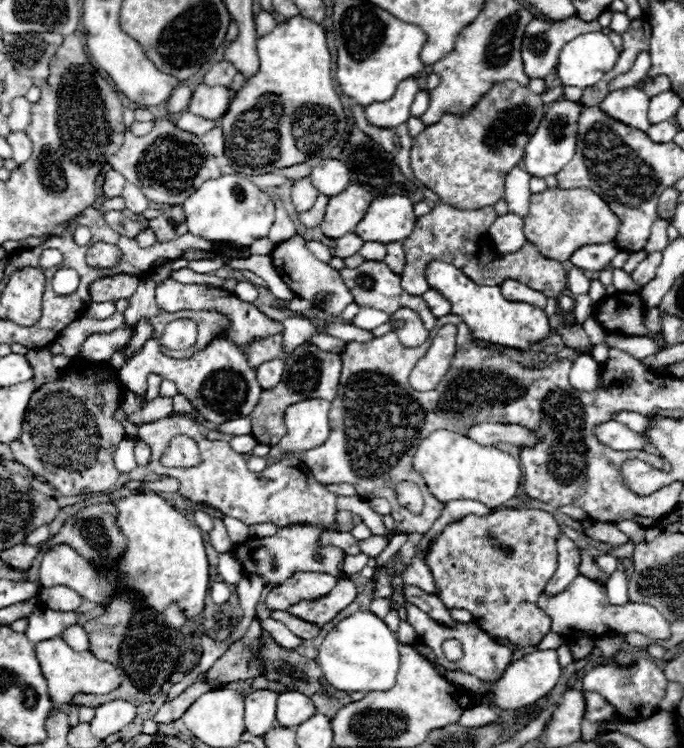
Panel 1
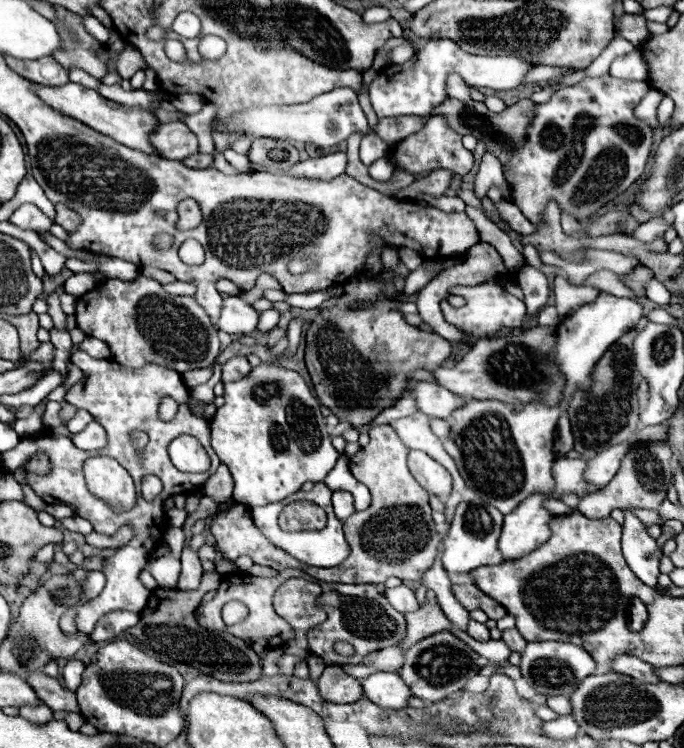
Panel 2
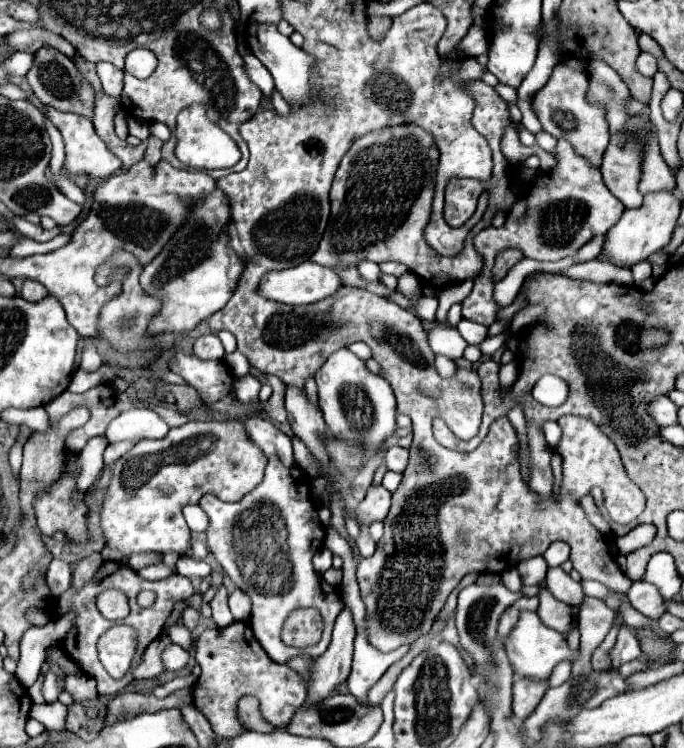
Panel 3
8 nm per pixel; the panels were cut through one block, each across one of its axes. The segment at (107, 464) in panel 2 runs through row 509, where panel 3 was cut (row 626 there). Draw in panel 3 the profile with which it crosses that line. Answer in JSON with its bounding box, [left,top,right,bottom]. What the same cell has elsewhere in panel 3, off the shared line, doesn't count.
[98,626,136,678]

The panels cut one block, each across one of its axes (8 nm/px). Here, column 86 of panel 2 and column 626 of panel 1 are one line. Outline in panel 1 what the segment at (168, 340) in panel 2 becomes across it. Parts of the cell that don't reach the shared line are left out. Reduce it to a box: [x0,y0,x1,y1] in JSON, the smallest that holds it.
[594,292,666,346]

